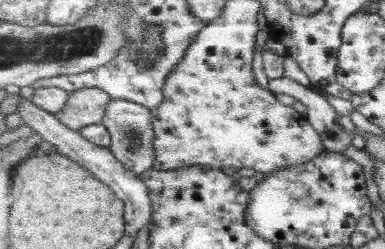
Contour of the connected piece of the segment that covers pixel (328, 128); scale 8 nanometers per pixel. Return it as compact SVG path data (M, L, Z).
M287 77L271 79L269 88L275 94L292 96L296 101L306 106L306 117L319 132L326 149L342 153L352 144L353 133L340 126L339 112L323 94Z

